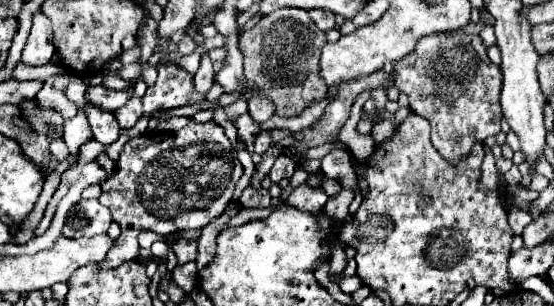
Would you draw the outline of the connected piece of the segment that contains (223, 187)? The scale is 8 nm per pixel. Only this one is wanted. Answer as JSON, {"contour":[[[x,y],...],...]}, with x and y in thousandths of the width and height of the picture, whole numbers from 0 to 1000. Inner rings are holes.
{"contour":[[[370,399],[370,405],[338,405],[323,431],[309,438],[262,438],[251,444],[236,464],[226,471],[208,562],[182,595],[186,634],[179,660],[200,686],[200,706],[208,725],[218,732],[218,771],[211,778],[208,804],[197,817],[193,843],[179,856],[179,876],[208,876],[218,869],[222,856],[244,850],[251,804],[247,804],[247,771],[258,745],[283,758],[291,771],[309,765],[316,752],[363,752],[381,725],[381,712],[392,712],[403,699],[410,667],[421,647],[421,621],[428,588],[439,569],[439,542],[428,516],[428,490],[406,444],[406,425],[388,405],[388,399]]]}

